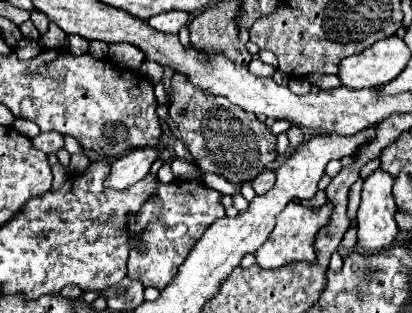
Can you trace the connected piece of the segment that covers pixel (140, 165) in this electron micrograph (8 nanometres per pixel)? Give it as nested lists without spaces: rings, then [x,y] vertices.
[[[151,146],[137,148],[117,160],[111,162],[111,172],[105,178],[105,188],[125,190],[131,188],[135,182],[143,180],[149,174],[151,164],[157,160],[157,150]]]

